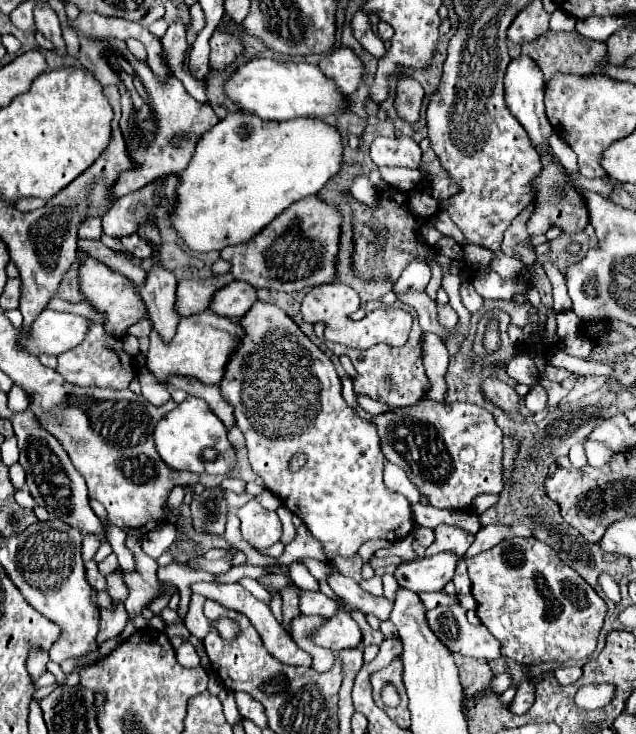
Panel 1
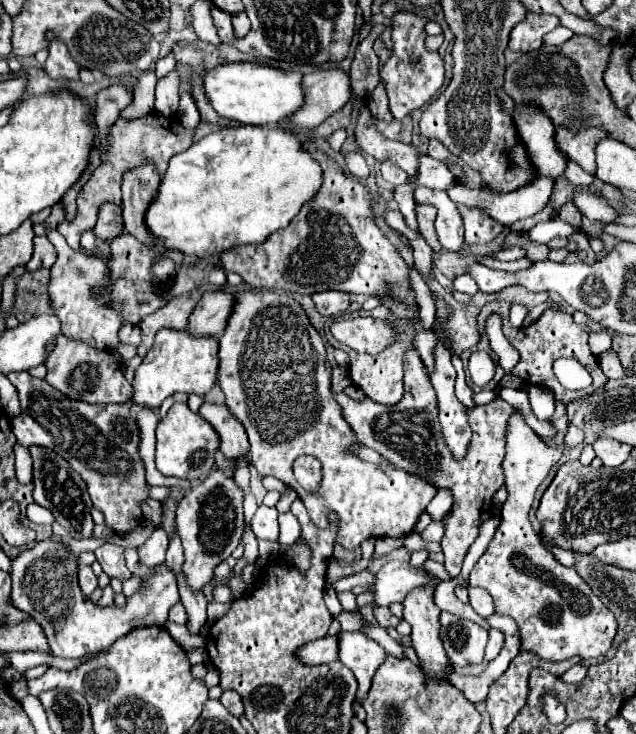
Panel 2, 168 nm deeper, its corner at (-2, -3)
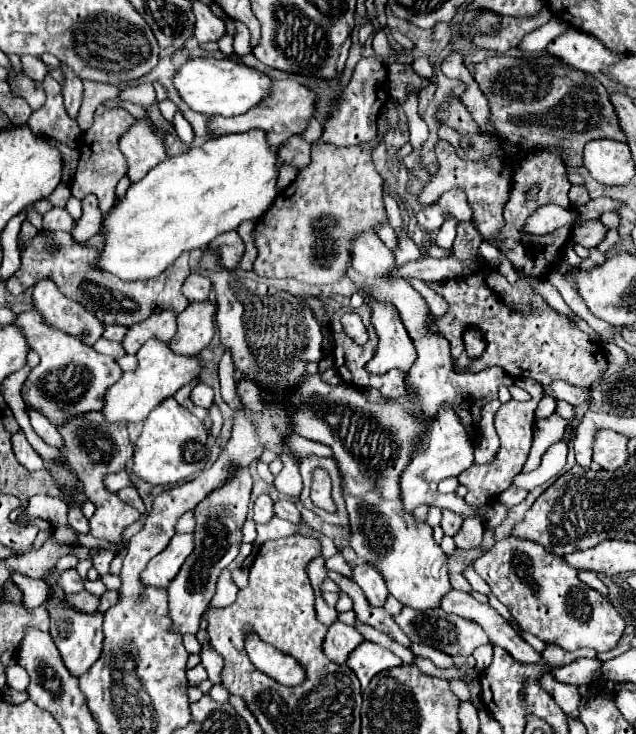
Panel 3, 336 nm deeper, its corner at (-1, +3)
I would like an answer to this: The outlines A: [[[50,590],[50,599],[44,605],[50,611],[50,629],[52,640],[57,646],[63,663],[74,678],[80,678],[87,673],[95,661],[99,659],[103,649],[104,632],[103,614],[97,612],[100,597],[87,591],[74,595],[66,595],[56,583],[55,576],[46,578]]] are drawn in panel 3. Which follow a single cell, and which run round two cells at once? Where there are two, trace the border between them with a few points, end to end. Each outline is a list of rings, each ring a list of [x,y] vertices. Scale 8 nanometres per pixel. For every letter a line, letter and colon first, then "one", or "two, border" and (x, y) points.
A: two, border (66, 595), (65, 600), (78, 611), (87, 613), (96, 611)

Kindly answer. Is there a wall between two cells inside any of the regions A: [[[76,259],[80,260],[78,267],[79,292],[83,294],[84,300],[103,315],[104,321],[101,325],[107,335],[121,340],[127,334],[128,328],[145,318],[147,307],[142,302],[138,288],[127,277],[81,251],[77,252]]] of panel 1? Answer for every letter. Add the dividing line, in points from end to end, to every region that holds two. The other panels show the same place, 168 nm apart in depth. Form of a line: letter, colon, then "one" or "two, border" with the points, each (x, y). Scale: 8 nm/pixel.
A: one

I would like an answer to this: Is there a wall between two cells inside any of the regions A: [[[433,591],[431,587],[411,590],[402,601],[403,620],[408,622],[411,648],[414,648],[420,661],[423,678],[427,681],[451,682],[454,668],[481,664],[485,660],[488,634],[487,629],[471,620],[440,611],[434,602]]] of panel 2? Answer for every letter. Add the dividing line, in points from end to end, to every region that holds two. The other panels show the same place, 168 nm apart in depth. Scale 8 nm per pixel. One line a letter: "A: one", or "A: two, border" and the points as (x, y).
A: two, border (441, 611), (438, 617), (440, 624), (438, 634), (444, 652), (454, 667)

